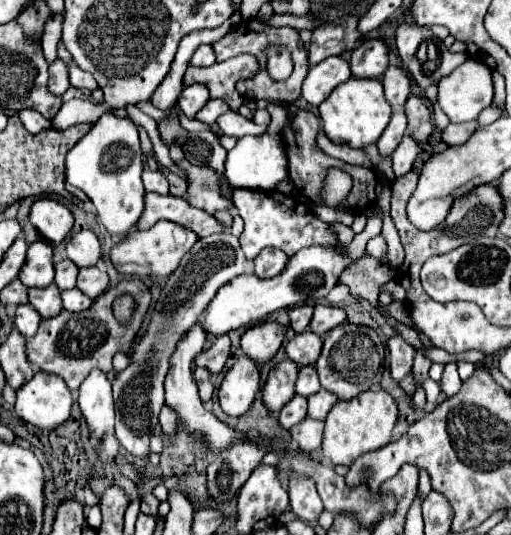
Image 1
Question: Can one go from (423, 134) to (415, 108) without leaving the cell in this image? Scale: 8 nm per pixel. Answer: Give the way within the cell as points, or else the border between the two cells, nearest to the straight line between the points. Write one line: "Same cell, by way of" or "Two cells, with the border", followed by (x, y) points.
Same cell, by way of (414, 123)

